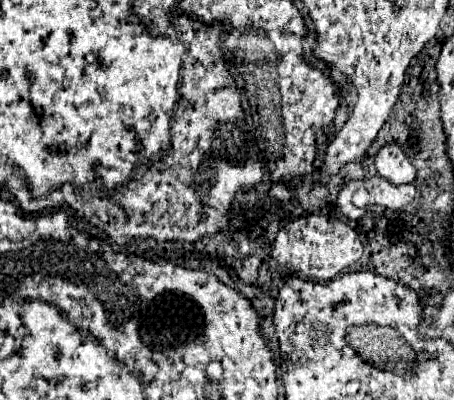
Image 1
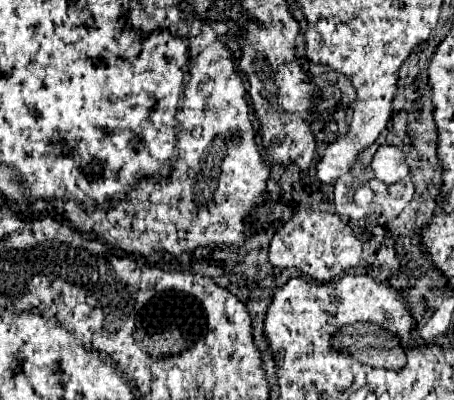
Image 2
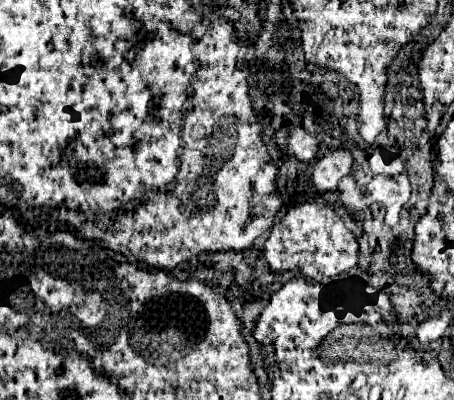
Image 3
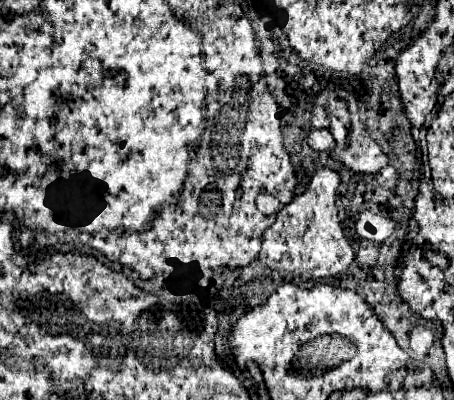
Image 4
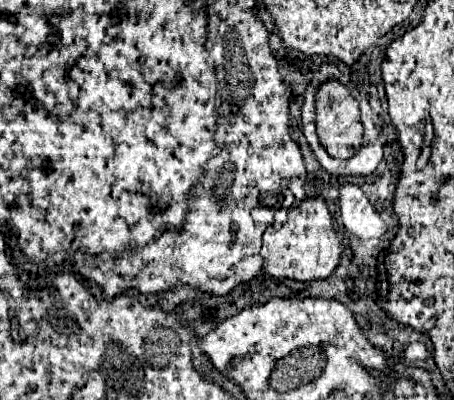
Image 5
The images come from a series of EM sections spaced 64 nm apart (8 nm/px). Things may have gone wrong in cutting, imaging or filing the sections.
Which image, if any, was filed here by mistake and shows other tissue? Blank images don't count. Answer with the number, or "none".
none

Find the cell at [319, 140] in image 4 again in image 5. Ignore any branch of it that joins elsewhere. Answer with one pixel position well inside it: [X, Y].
[339, 127]

